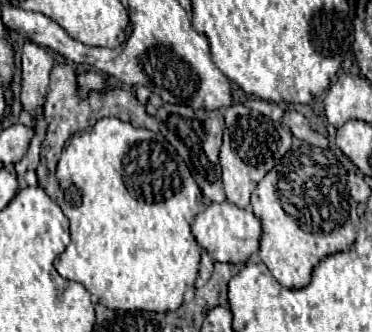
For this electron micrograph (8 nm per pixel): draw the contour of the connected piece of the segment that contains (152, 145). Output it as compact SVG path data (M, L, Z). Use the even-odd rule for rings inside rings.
M102 118L98 120L90 130L82 132L82 134L74 134L70 144L64 148L62 158L58 162L58 170L56 170L56 178L60 180L62 188L66 192L72 192L70 198L64 198L62 204L62 212L66 214L69 220L69 230L71 242L66 250L54 260L54 268L58 270L58 274L62 278L80 282L86 286L86 290L106 308L112 310L121 310L133 312L137 310L152 312L170 312L176 310L182 300L184 300L184 292L194 286L194 280L198 276L198 264L200 264L200 246L196 242L196 238L190 232L190 224L194 220L194 216L200 212L200 208L204 208L202 198L200 198L200 206L198 206L198 196L192 196L192 188L194 188L194 178L188 170L188 166L182 162L182 158L178 156L178 152L174 150L174 146L170 144L162 144L158 134L144 130L144 128L134 128L128 122L122 122L118 118Z

